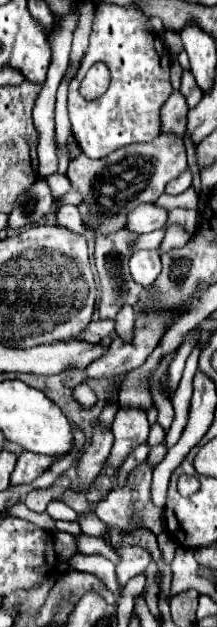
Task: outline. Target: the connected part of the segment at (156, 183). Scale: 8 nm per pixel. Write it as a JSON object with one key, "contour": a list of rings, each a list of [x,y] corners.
{"contour":[[[167,132],[147,144],[123,146],[101,160],[91,160],[81,154],[69,162],[67,178],[83,198],[77,208],[87,230],[107,236],[123,228],[123,220],[127,220],[131,208],[137,208],[141,202],[155,202],[163,194],[165,184],[185,170],[187,158],[183,138]]]}

